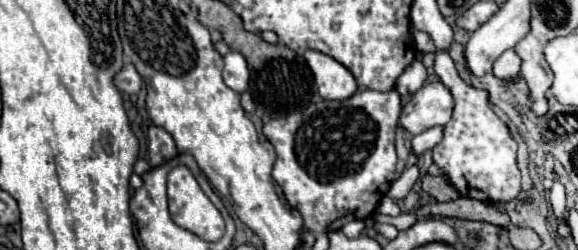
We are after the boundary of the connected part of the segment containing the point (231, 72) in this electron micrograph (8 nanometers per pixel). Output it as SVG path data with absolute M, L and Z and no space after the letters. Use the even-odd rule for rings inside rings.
M228 52L224 56L224 70L222 70L222 76L224 76L224 82L236 90L236 92L244 92L248 88L248 62L246 58L240 54L240 52Z

